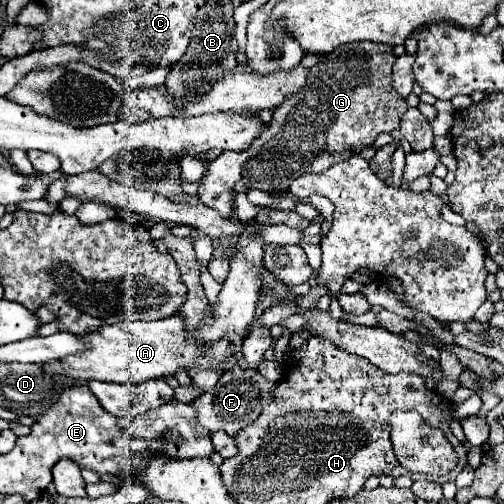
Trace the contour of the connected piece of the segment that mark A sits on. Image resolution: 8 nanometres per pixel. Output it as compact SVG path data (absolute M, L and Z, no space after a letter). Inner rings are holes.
M242 234L236 242L236 256L230 260L230 274L226 278L226 282L222 284L222 290L218 294L218 302L214 306L214 310L210 310L210 314L206 314L202 318L202 326L198 326L198 330L190 332L186 330L186 320L178 314L166 318L166 320L156 320L156 322L118 322L112 326L104 326L98 332L86 334L82 338L86 338L90 342L90 350L82 352L82 354L74 354L68 356L64 360L56 360L50 364L44 364L44 370L48 374L64 374L68 378L78 378L78 380L102 380L102 382L120 382L120 384L142 384L150 378L168 378L174 376L176 370L180 368L192 368L192 366L216 366L218 362L228 360L230 356L234 356L240 346L242 340L246 338L250 324L254 322L256 316L256 304L258 304L258 292L260 292L260 272L262 272L262 252L264 242L260 242L258 238L250 236L250 234Z

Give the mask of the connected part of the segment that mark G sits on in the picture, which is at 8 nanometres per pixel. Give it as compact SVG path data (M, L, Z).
M352 42L338 46L332 54L324 54L322 60L310 68L306 86L286 96L286 100L274 108L272 122L248 150L238 154L228 150L210 162L198 188L202 204L218 210L222 216L230 216L232 190L236 186L234 176L238 176L240 184L246 184L248 176L254 176L256 188L268 192L288 190L290 182L298 176L306 172L324 172L336 162L360 154L360 150L374 144L380 134L398 128L408 106L390 84L394 60L392 46L376 42Z

